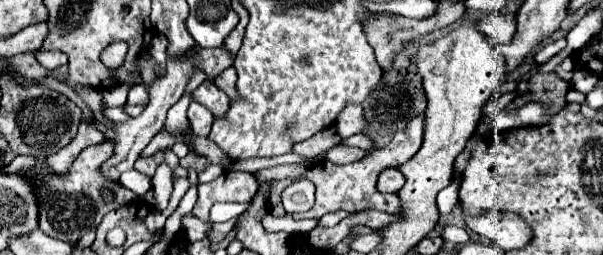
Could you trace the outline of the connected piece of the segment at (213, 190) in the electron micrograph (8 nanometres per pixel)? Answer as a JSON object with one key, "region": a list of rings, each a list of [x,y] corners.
{"region":[[[225,171],[211,183],[199,183],[199,199],[193,207],[195,217],[209,219],[209,209],[213,203],[249,203],[255,195],[259,183],[251,173]]]}

